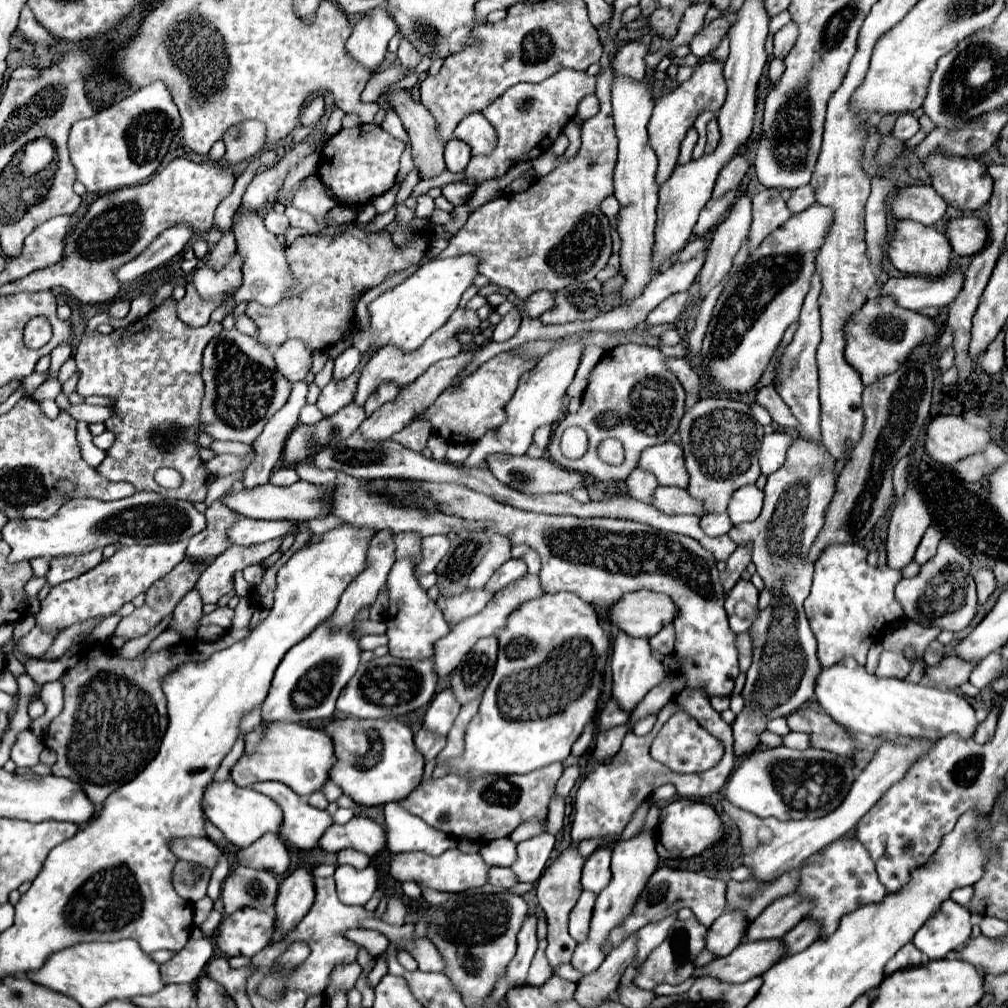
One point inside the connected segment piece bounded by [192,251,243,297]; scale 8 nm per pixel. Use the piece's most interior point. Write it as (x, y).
(208, 282)

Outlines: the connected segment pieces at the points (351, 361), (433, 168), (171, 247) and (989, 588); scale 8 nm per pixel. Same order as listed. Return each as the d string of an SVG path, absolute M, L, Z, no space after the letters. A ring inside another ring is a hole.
M350 347L346 349L344 353L340 353L334 361L334 379L344 379L348 377L356 365L360 363L360 351L356 347Z
M390 85L384 89L382 97L398 113L404 129L408 131L412 155L420 165L422 179L436 177L444 169L444 157L442 157L444 143L440 143L440 139L436 137L432 115L420 101L412 99L408 89Z
M174 225L168 231L164 231L142 255L138 255L136 259L118 267L114 271L114 277L118 281L130 281L130 279L142 277L144 273L160 267L162 263L166 263L174 255L178 255L190 239L192 239L192 229L190 227Z
M978 569L974 573L974 581L976 581L976 587L978 587L978 603L984 605L986 599L996 589L996 579L994 579L994 575L992 575L990 569Z

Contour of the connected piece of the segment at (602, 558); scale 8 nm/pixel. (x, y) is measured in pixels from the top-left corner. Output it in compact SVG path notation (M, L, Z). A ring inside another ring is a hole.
M410 481L410 491L418 499L430 499L444 515L456 515L464 521L488 521L490 527L486 529L488 535L502 535L510 539L512 545L528 545L538 551L542 557L540 581L546 593L560 593L570 591L578 593L586 603L610 607L616 603L624 593L650 589L656 593L668 595L678 613L674 619L676 641L674 641L674 655L680 657L678 673L686 679L686 687L690 689L704 689L708 697L714 695L730 695L734 689L734 679L738 677L738 649L736 649L736 633L728 627L726 611L724 611L724 589L720 583L720 575L716 569L716 559L710 551L700 547L694 539L686 535L674 535L668 531L658 531L650 525L626 521L626 519L580 519L570 515L546 515L546 513L532 513L524 509L516 509L496 499L468 489L466 485L458 483L430 483L430 481Z

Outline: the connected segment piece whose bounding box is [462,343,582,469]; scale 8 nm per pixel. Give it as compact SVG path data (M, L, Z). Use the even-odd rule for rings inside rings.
M564 343L560 349L550 351L536 367L526 371L520 379L520 385L518 385L514 397L504 407L506 421L498 427L498 431L496 429L486 431L484 437L480 437L478 441L472 443L472 451L470 451L468 459L462 463L462 467L486 469L486 459L488 459L488 455L494 455L494 453L524 455L528 451L528 447L532 445L532 437L538 427L556 425L564 417L566 389L574 379L580 355L582 355L582 347L578 343Z

